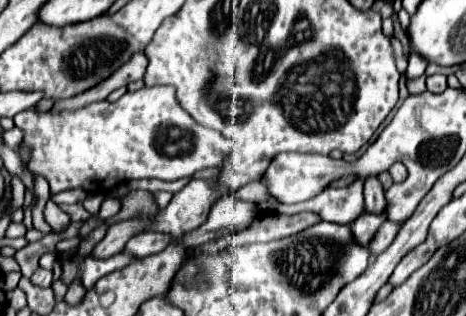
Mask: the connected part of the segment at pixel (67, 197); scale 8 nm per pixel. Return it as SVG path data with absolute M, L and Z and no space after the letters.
M71 189L71 191L63 191L61 195L53 195L51 199L57 203L57 205L63 205L63 203L83 203L83 199L87 197L87 193L83 189Z

